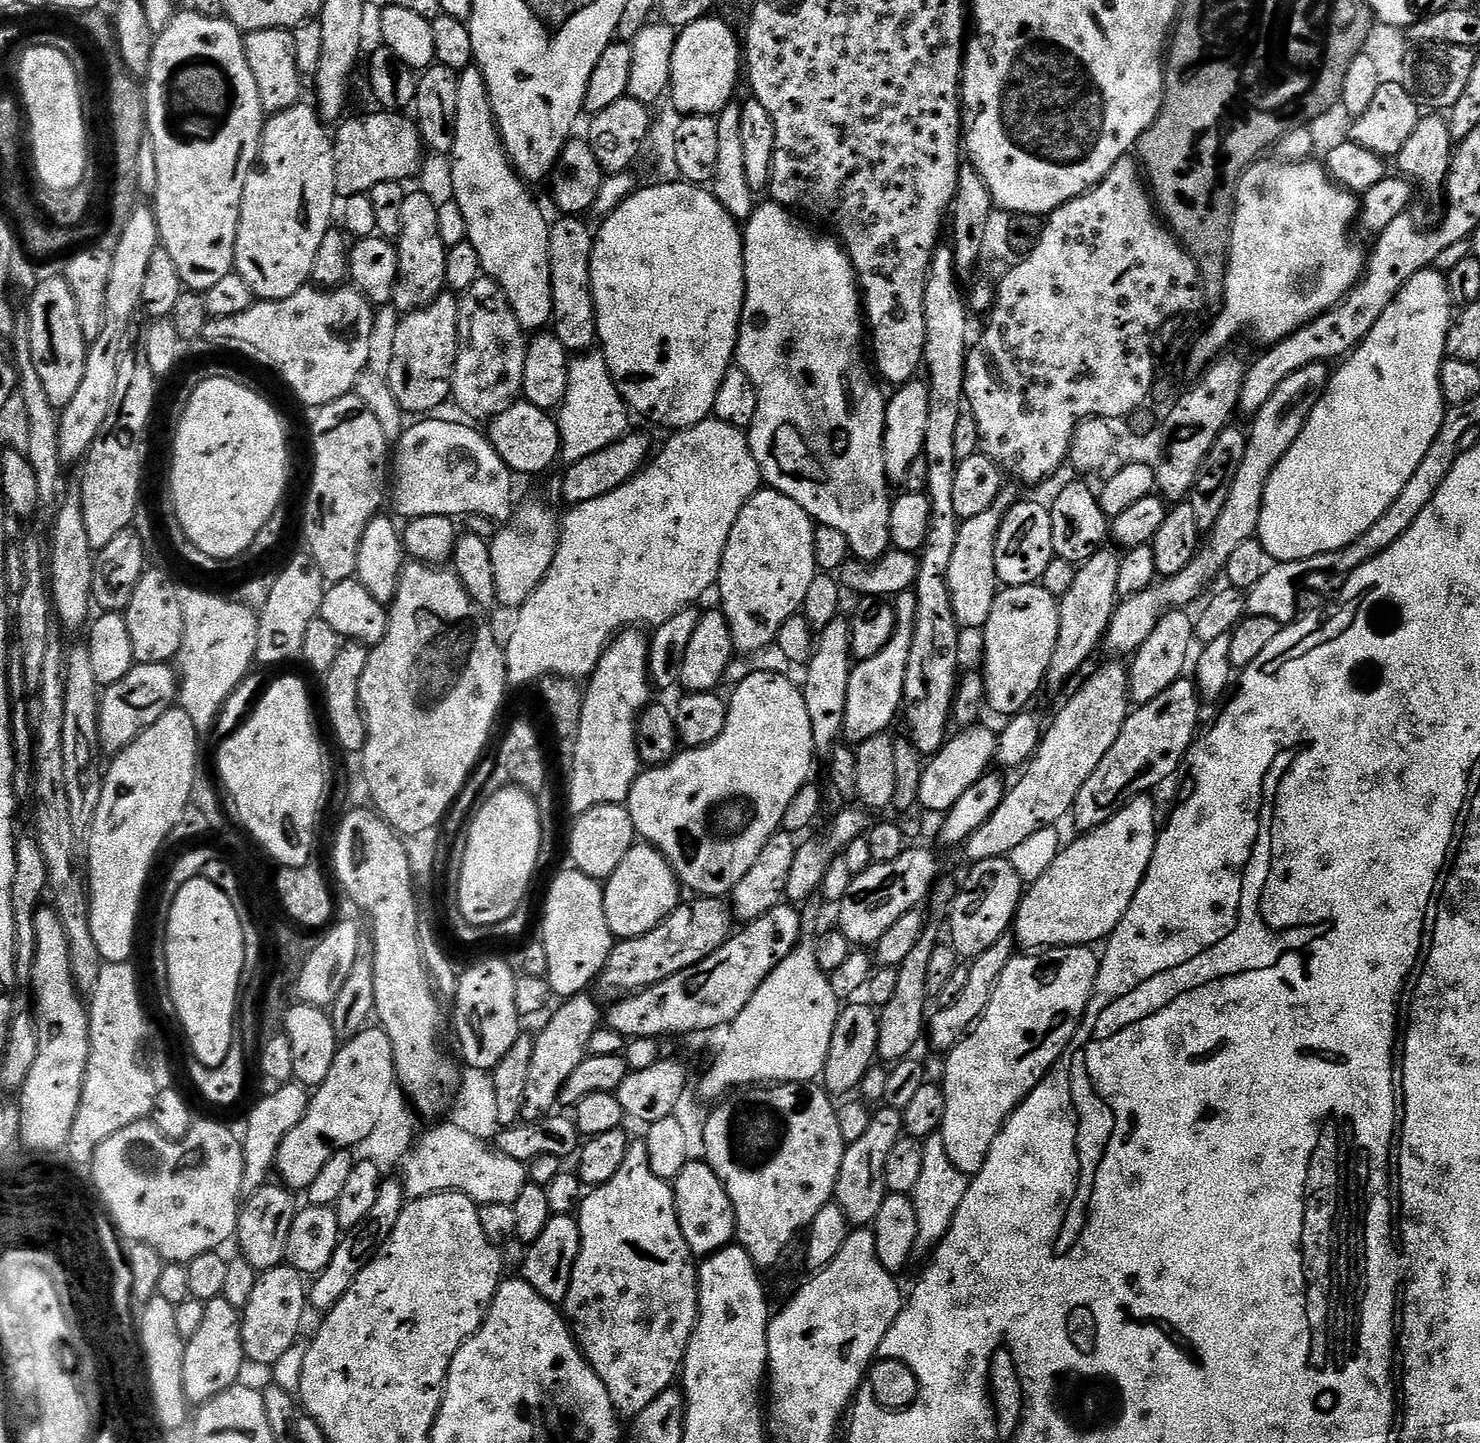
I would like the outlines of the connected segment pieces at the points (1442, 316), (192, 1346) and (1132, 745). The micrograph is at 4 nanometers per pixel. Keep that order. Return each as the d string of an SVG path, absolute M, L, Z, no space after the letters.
M1433 267L1424 268L1418 274L1414 274L1414 278L1410 278L1410 282L1406 282L1406 286L1402 286L1402 290L1390 302L1390 306L1386 306L1382 318L1378 318L1378 322L1374 322L1374 330L1370 330L1367 338L1339 365L1341 368L1337 372L1335 369L1331 373L1328 389L1321 394L1314 410L1309 414L1307 422L1302 426L1298 438L1294 438L1294 446L1290 446L1290 450L1286 450L1286 454L1280 459L1278 466L1268 479L1260 511L1258 538L1273 561L1305 560L1323 552L1333 552L1339 548L1345 548L1347 544L1354 542L1362 534L1366 534L1366 530L1370 530L1370 526L1374 526L1374 522L1378 522L1378 518L1382 518L1382 514L1386 514L1386 510L1390 510L1390 502L1394 502L1394 498L1398 498L1398 494L1402 494L1402 486L1406 486L1406 482L1410 482L1410 478L1414 478L1414 470L1418 470L1422 458L1426 458L1426 450L1430 450L1434 438L1438 438L1438 430L1444 421L1446 405L1440 385L1440 367L1443 366L1446 359L1446 338L1453 323L1454 305L1448 293L1448 281L1445 273L1437 271Z
M222 1298L207 1301L204 1309L206 1314L202 1317L202 1323L194 1338L186 1341L182 1358L182 1386L192 1406L205 1404L210 1398L222 1394L222 1390L232 1387L241 1379L240 1371L246 1365L240 1329L241 1313Z
M1181 678L1175 680L1170 686L1166 686L1166 690L1162 690L1162 694L1158 694L1158 698L1139 705L1129 715L1114 746L1110 746L1110 750L1106 750L1106 758L1102 758L1102 762L1098 762L1094 774L1090 774L1090 778L1086 778L1086 782L1082 782L1082 790L1078 790L1070 813L1070 820L1080 827L1081 833L1091 832L1092 829L1102 826L1110 818L1114 818L1117 810L1124 807L1129 800L1151 793L1153 791L1151 788L1158 787L1163 780L1170 779L1179 770L1180 763L1183 760L1185 763L1198 736L1196 727L1200 724L1200 704L1202 705L1202 697L1195 683L1191 679Z

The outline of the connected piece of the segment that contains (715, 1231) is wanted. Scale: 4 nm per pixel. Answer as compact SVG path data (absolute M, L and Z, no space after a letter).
M700 1158L689 1159L688 1164L674 1181L676 1193L676 1213L682 1234L693 1257L707 1258L719 1248L726 1248L733 1243L736 1234L736 1217L732 1214L732 1203L724 1191L722 1182Z

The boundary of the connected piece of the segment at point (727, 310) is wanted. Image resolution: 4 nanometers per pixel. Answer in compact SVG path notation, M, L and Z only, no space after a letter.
M679 182L677 184L660 185L649 183L649 188L643 186L637 187L635 192L626 197L611 213L603 217L604 224L594 232L592 241L592 261L590 262L590 282L592 283L592 297L594 298L594 306L596 307L596 335L598 337L599 351L604 353L606 358L606 366L610 370L610 374L614 378L614 382L618 386L618 390L622 394L625 404L633 413L636 412L640 416L645 416L648 420L653 420L656 424L661 424L667 430L679 430L689 428L698 422L709 419L712 416L712 407L714 406L714 398L718 398L718 386L722 386L722 378L726 378L728 369L733 367L736 359L736 343L740 337L740 319L742 318L742 310L744 309L744 237L742 235L741 225L733 216L722 206L722 202L718 202L712 197L711 191L707 187L698 184L689 184L687 182Z

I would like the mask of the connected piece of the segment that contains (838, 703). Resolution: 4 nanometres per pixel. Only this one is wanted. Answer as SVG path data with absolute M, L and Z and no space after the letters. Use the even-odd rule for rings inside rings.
M837 618L825 628L819 629L812 657L808 659L802 691L806 702L806 714L810 714L810 730L817 753L828 754L837 747L844 735L846 722L846 694L850 690L850 674L854 667L854 657L850 646L850 623ZM837 739L837 740L836 740Z

